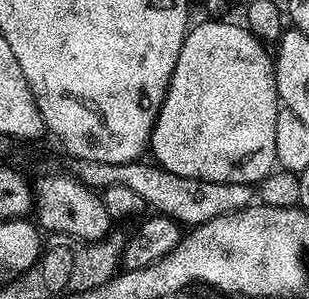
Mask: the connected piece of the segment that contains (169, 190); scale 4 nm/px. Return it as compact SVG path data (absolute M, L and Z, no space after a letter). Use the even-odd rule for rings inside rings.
M138 160L111 164L105 161L85 161L78 167L77 177L85 186L96 190L120 184L134 189L144 199L146 205L160 215L168 216L180 225L194 227L217 219L219 216L240 213L250 208L255 200L253 186L223 184L219 181L195 180L194 177L176 176L167 172L155 162Z

